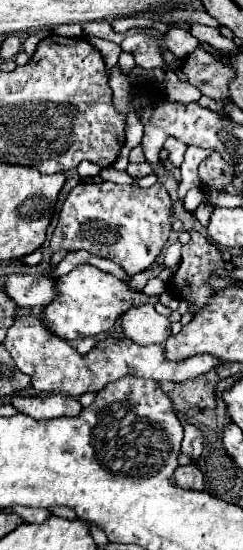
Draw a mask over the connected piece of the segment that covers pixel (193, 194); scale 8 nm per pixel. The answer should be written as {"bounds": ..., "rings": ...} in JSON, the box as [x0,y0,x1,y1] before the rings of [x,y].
{"bounds":[185,187,203,211],"rings":[[[197,187],[197,189],[189,189],[187,195],[185,195],[185,209],[187,209],[187,211],[195,211],[201,203],[203,203],[203,193],[201,193],[201,189],[199,189],[199,187]]]}

